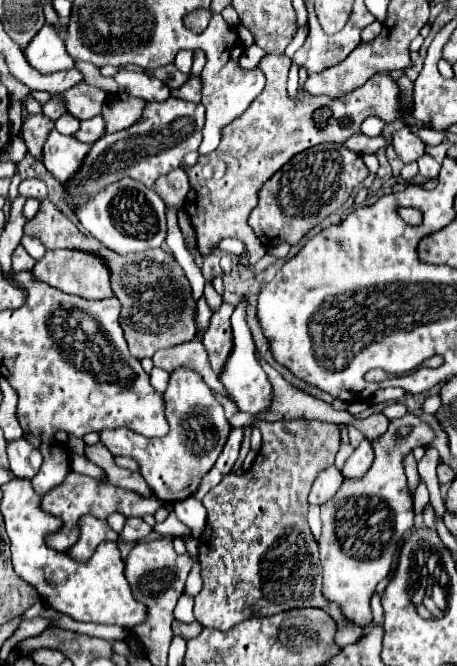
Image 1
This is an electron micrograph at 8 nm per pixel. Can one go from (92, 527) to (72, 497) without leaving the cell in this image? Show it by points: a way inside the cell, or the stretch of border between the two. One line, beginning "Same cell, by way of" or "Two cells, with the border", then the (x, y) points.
Two cells, with the border (67, 553), (79, 541), (79, 521), (83, 516), (93, 515), (95, 516), (95, 518), (106, 519)

